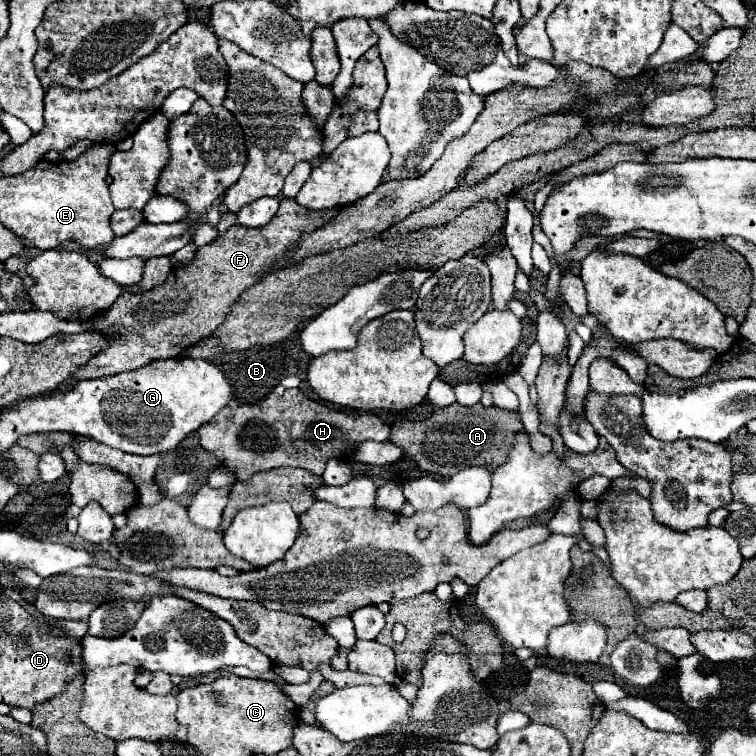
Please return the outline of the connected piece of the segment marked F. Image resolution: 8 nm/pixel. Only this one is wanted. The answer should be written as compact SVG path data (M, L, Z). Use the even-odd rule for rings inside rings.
M280 199L280 207L278 213L270 219L268 225L264 227L230 227L224 235L218 235L210 245L206 245L204 249L198 249L194 261L186 267L180 269L172 269L172 273L168 275L168 279L158 285L156 289L150 289L146 293L122 293L116 299L116 305L112 305L112 309L108 309L104 313L104 317L96 323L96 327L92 331L100 331L104 335L110 335L110 345L106 351L98 353L96 357L92 357L92 361L84 367L80 367L76 371L76 379L96 379L96 377L106 377L106 375L116 375L116 373L124 373L124 371L134 371L142 365L148 365L150 361L156 359L170 359L170 357L178 357L186 347L198 343L200 339L210 337L218 325L224 321L228 309L232 307L232 303L236 303L236 299L254 283L262 281L262 277L266 275L266 269L278 259L286 255L286 249L290 249L292 245L298 243L298 237L304 231L314 231L320 225L332 221L332 217L336 215L336 209L330 211L310 211L300 207L294 199Z

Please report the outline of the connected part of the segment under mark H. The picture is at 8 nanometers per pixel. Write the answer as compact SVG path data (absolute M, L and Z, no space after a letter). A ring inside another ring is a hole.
M286 389L282 397L270 393L264 401L256 405L240 405L238 409L230 409L230 407L220 409L220 413L212 417L212 421L208 421L206 425L198 429L198 437L200 437L200 445L206 451L214 453L214 457L222 465L232 467L240 481L248 481L254 473L270 471L276 467L302 467L320 477L324 473L324 465L328 459L340 459L344 457L344 453L350 453L352 449L356 449L356 445L370 441L370 439L390 441L390 427L372 413L348 415L336 407L308 399L300 389Z

